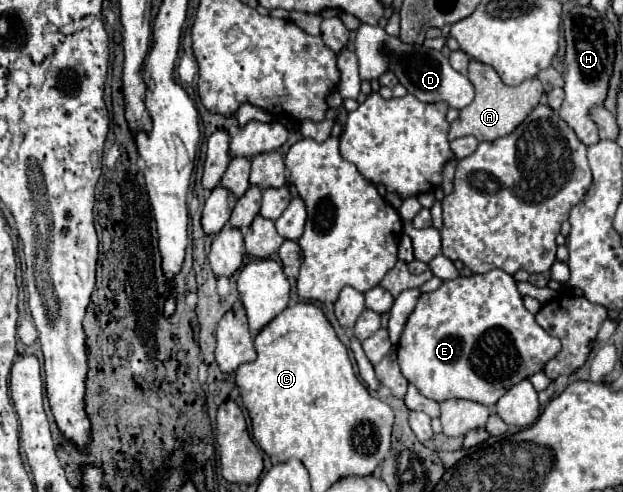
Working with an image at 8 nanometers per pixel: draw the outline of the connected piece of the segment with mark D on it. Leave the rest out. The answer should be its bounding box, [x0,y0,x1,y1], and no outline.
[356,24,474,110]

